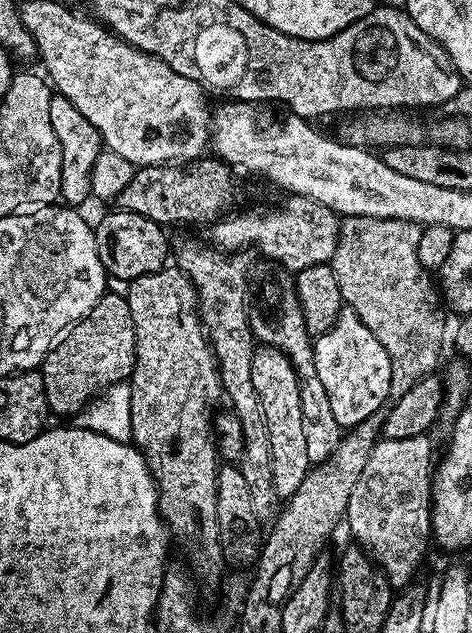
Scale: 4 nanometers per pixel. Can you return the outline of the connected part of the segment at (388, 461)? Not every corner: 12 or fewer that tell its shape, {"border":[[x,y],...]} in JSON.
{"border":[[428,437],[385,438],[351,488],[356,545],[404,588],[431,547]]}

